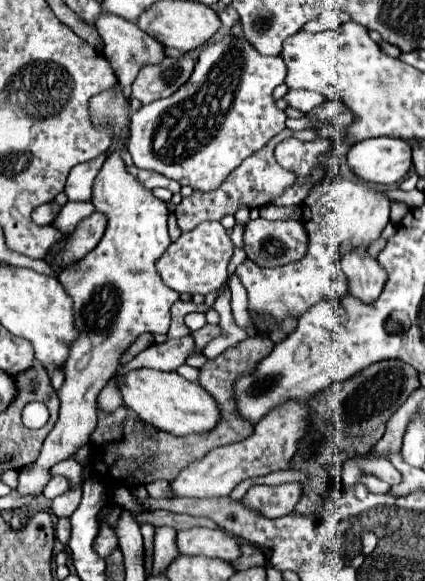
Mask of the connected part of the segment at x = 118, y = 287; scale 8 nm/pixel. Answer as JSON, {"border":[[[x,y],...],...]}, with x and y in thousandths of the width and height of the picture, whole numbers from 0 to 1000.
{"border":[[[275,148],[275,155],[252,155],[247,162],[224,165],[214,176],[214,196],[219,196],[224,213],[242,217],[256,210],[261,224],[266,224],[266,251],[252,262],[247,286],[238,289],[233,303],[219,313],[219,351],[224,351],[228,365],[252,372],[252,396],[247,396],[238,417],[195,448],[153,461],[139,472],[144,492],[172,513],[172,547],[176,547],[176,561],[186,568],[186,578],[162,596],[162,616],[153,623],[153,657],[134,671],[134,682],[144,685],[139,723],[134,723],[129,737],[111,747],[92,788],[64,809],[45,812],[40,843],[49,850],[73,850],[73,854],[92,854],[106,843],[111,830],[120,826],[120,806],[129,799],[139,799],[158,788],[172,788],[191,768],[209,764],[209,750],[228,733],[228,682],[247,668],[247,661],[271,647],[289,602],[299,602],[304,592],[318,589],[318,582],[336,571],[393,575],[398,554],[402,554],[402,527],[407,527],[407,520],[421,516],[421,506],[384,489],[384,482],[365,461],[369,448],[384,441],[384,434],[402,420],[398,403],[393,403],[393,351],[384,344],[365,341],[355,327],[336,324],[308,299],[299,299],[294,279],[285,275],[289,251],[280,251],[280,231],[289,220],[304,217],[304,203],[308,203],[304,200],[304,172],[289,165],[285,148]]]}

